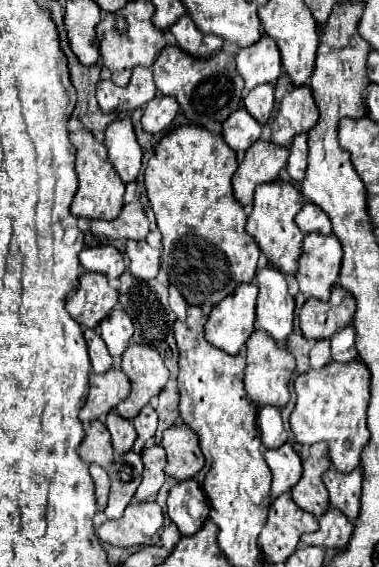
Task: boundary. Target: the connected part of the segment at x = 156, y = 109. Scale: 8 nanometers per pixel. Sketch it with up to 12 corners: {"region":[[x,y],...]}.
{"region":[[156,96],[144,108],[142,128],[164,132],[178,112],[176,98]]}

